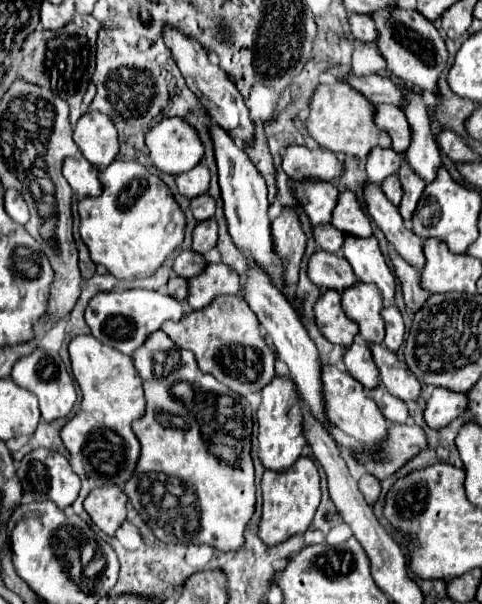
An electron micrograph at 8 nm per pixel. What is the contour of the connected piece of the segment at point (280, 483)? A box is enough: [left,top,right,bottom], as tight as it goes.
[259,456,321,546]

